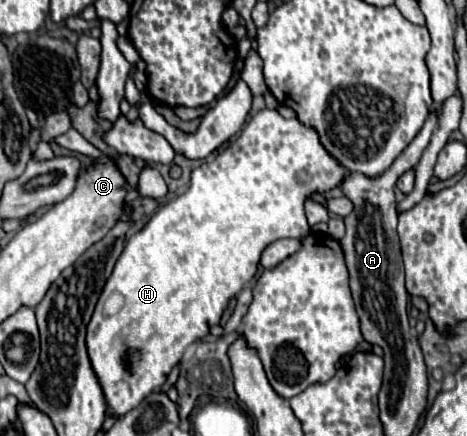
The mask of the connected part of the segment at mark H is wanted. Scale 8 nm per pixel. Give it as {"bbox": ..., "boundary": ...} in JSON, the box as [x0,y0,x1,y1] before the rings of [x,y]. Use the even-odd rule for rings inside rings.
{"bbox":[87,109,345,419],"boundary":[[[263,109],[257,115],[253,115],[251,121],[241,131],[241,135],[221,155],[217,155],[209,163],[203,163],[201,167],[197,167],[191,173],[191,185],[189,185],[189,189],[183,195],[175,197],[165,207],[161,207],[141,231],[137,231],[135,235],[129,237],[123,253],[119,255],[119,259],[115,263],[115,269],[113,269],[111,277],[107,279],[107,283],[105,283],[101,295],[99,295],[99,301],[95,305],[93,317],[91,317],[89,325],[87,325],[87,355],[89,355],[91,367],[93,367],[93,371],[95,371],[97,379],[99,379],[99,385],[101,385],[105,401],[107,401],[107,411],[105,411],[107,417],[115,417],[115,419],[123,417],[125,413],[129,413],[131,409],[135,409],[141,403],[141,399],[145,399],[145,395],[149,395],[151,391],[159,389],[167,381],[167,375],[171,373],[171,369],[181,361],[183,351],[191,343],[195,343],[197,339],[205,337],[209,333],[209,325],[217,325],[219,323],[221,313],[227,307],[229,299],[233,295],[237,295],[247,281],[253,279],[253,275],[257,273],[261,251],[269,243],[273,243],[277,239],[305,237],[311,231],[311,227],[307,223],[307,217],[305,217],[305,211],[303,211],[305,199],[313,191],[327,191],[327,189],[337,187],[341,183],[343,175],[345,175],[345,169],[321,147],[321,143],[317,139],[317,131],[313,131],[311,127],[301,125],[299,119],[283,119],[277,109]]]}

